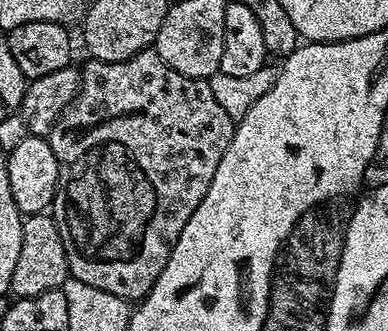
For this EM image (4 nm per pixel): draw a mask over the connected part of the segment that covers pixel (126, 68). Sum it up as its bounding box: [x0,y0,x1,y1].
[47,48,236,300]

